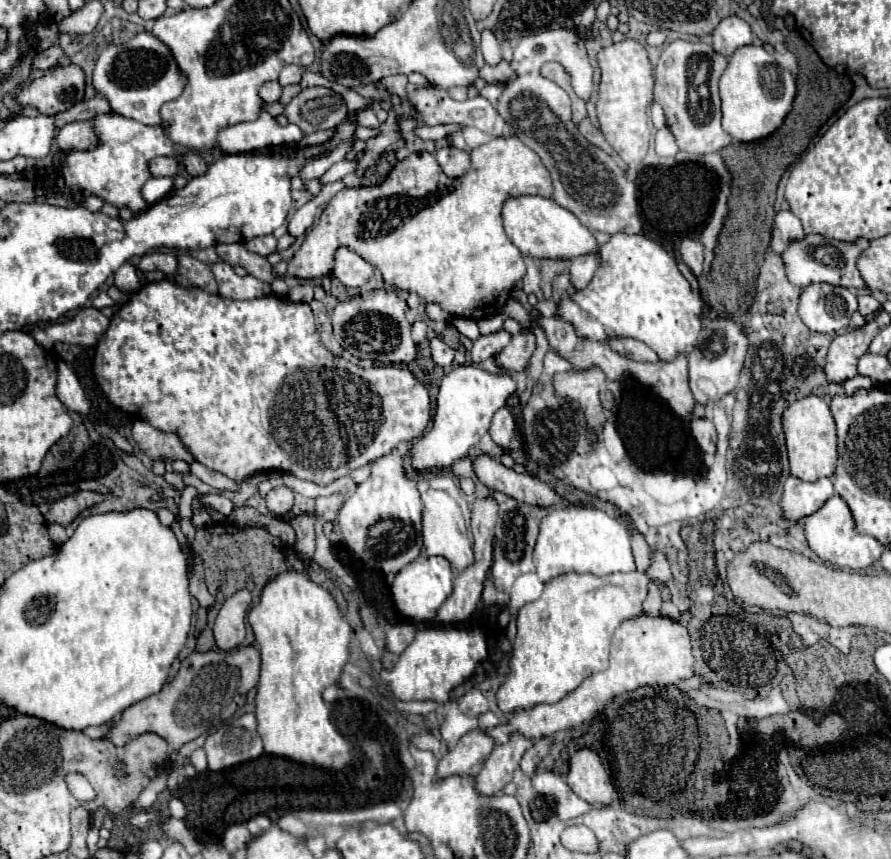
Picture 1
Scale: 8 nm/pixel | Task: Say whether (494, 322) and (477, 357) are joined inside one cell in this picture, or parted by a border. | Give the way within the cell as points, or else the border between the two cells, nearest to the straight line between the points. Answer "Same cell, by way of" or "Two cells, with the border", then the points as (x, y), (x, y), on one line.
Two cells, with the border (478, 335), (485, 336), (494, 332), (499, 332), (503, 329)

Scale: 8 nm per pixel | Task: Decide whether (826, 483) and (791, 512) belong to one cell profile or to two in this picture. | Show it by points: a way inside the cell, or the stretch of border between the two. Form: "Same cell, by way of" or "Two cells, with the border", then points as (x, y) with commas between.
Same cell, by way of (805, 491)

